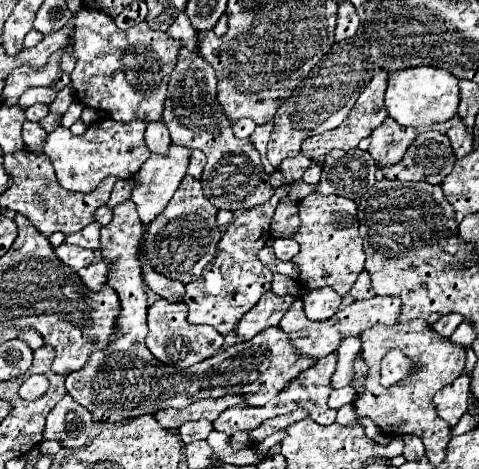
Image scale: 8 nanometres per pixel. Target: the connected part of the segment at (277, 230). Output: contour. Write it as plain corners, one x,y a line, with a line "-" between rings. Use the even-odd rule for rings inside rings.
285,197
273,215
271,223
271,237
285,237
293,239
299,229
299,215
297,215
297,203

